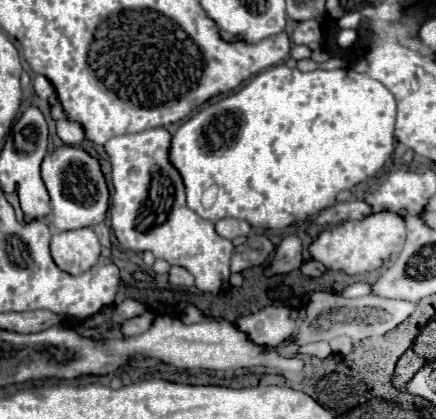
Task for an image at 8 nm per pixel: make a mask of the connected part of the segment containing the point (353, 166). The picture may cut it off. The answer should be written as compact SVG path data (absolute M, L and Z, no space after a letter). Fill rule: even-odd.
M284 63L270 67L268 71L258 73L248 85L244 85L240 91L226 95L224 99L208 105L206 109L198 111L192 115L186 123L178 127L178 131L172 135L172 145L170 145L170 161L176 165L178 173L182 175L184 187L186 187L186 203L192 211L196 211L202 219L208 219L212 223L232 217L232 219L242 219L248 221L252 227L264 227L264 229L286 229L296 221L304 221L308 217L318 215L320 211L332 207L336 203L336 195L344 189L352 189L354 185L374 177L388 157L394 151L394 121L396 121L396 99L392 93L376 79L352 71L352 69L334 69L334 71L300 71L300 69L290 69Z

